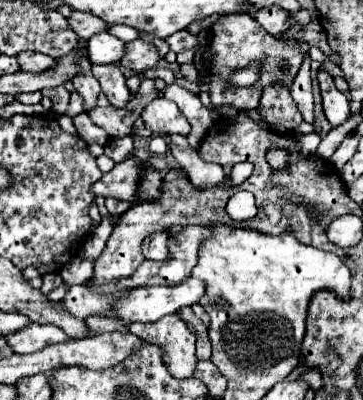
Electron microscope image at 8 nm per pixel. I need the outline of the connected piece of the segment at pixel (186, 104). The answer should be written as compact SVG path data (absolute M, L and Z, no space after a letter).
M177 83L169 85L165 89L165 97L171 99L173 103L177 103L177 107L181 109L181 113L187 117L187 121L191 123L191 133L189 133L189 143L191 147L199 147L205 131L211 127L213 123L213 117L211 117L211 111L199 101L197 95L189 93L187 89L179 87Z

